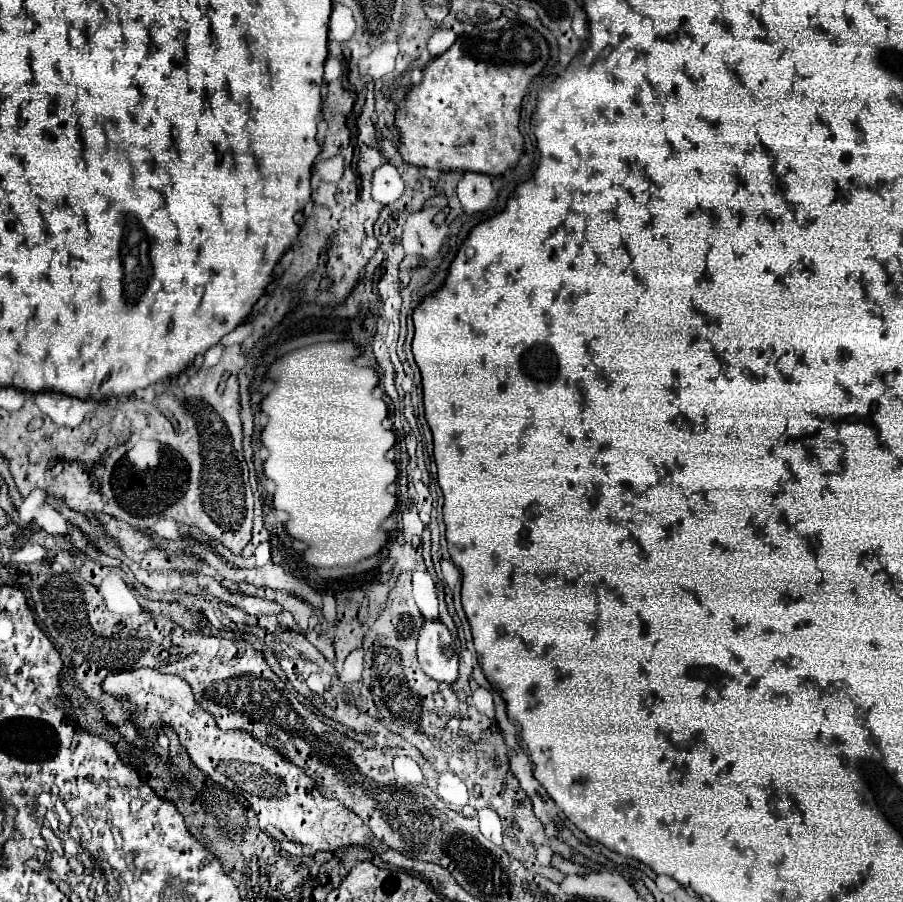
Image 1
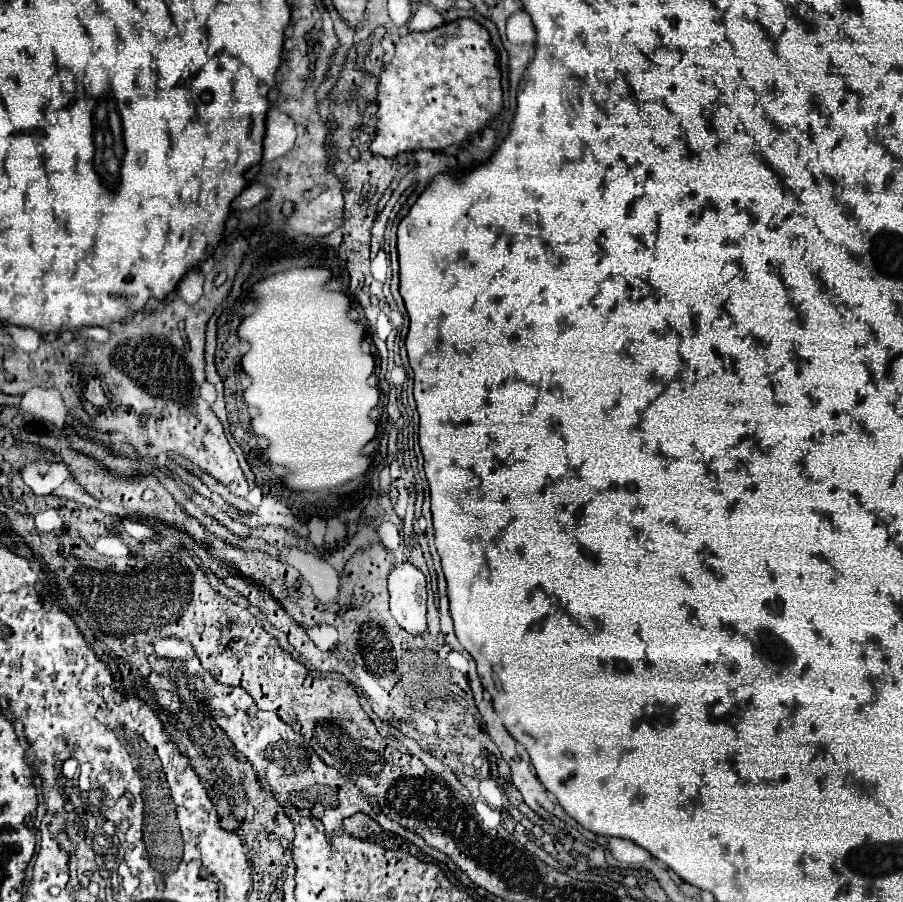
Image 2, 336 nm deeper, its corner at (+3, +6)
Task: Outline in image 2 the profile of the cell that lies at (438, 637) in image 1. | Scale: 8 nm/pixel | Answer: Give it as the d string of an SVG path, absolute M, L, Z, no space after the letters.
M403 562L389 572L387 582L393 618L409 634L423 634L427 628L427 590L423 572L415 564Z

